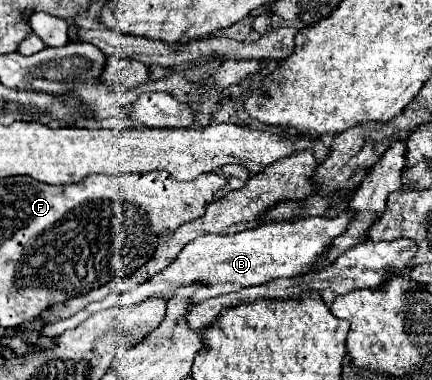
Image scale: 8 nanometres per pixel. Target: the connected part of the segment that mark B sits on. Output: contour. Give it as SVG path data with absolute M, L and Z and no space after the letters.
M344 211L344 215L338 215L334 219L304 217L304 219L294 221L294 223L272 221L272 223L264 223L262 227L232 233L232 235L202 235L202 237L196 237L196 241L188 243L184 247L184 251L180 251L176 261L172 261L164 271L160 271L158 275L154 275L152 279L148 279L146 283L142 283L134 291L130 291L122 297L120 295L108 295L106 299L90 303L88 307L84 307L82 311L78 311L76 315L68 317L64 321L44 325L42 335L58 337L68 329L78 327L82 321L86 321L92 313L96 313L100 309L134 305L134 303L140 303L140 301L148 299L156 291L188 287L194 281L202 283L202 289L198 289L196 295L194 295L194 301L202 303L204 299L220 297L224 293L234 293L234 291L240 291L242 287L262 285L262 283L268 283L268 281L278 279L278 277L302 275L304 271L314 267L314 261L318 259L318 255L322 255L330 247L332 239L346 231L348 223L352 221L352 215L354 215L354 211Z

